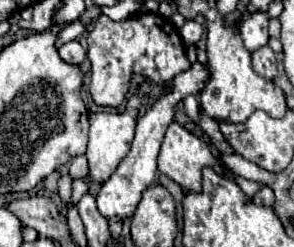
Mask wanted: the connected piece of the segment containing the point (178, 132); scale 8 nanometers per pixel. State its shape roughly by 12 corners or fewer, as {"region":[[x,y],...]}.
{"region":[[171,122],[159,174],[187,192],[203,188],[203,168],[225,168],[201,138]]}

